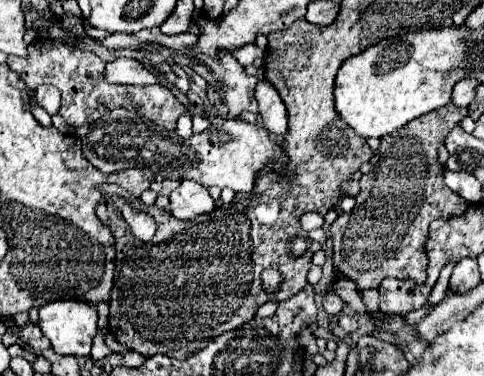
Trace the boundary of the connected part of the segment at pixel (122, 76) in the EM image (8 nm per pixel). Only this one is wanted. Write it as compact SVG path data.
M119 57L113 63L107 63L105 77L107 77L109 83L121 83L121 85L149 85L149 83L157 83L155 74L147 71L135 59L127 59L127 57Z

